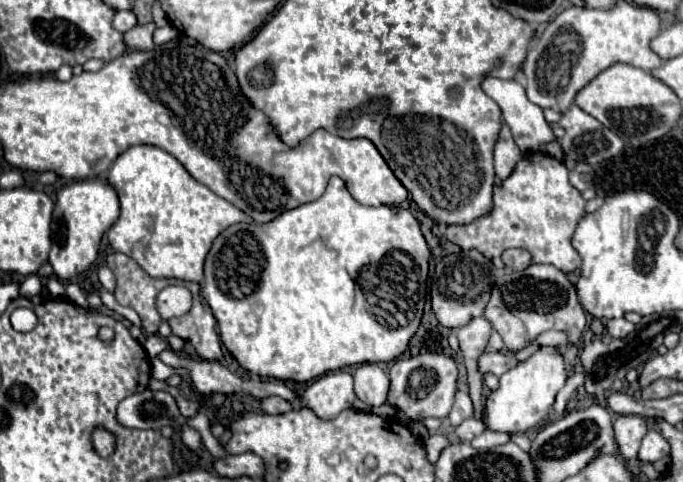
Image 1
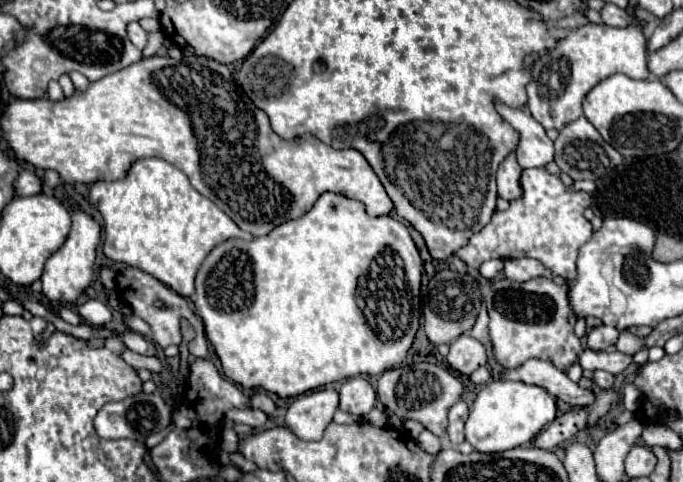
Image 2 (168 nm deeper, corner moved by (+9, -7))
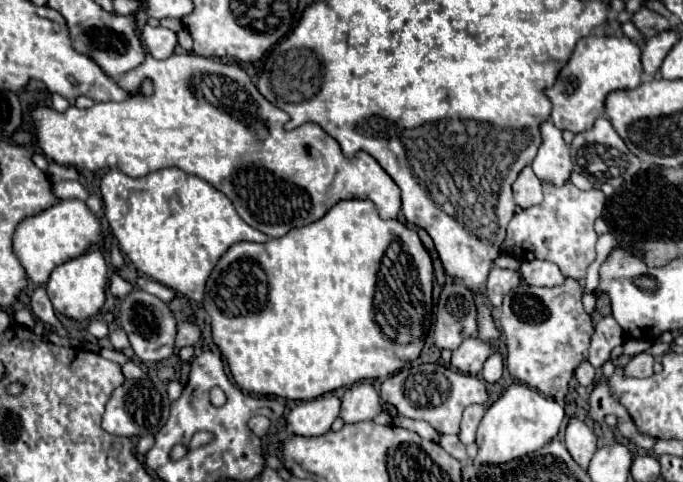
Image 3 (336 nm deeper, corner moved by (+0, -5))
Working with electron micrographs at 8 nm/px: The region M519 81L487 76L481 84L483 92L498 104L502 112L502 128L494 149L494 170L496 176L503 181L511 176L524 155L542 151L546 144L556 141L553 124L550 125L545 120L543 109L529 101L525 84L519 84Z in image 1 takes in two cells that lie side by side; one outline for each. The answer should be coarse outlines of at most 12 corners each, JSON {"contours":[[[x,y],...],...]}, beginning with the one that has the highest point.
{"contours":[[[487,76],[483,92],[498,104],[521,153],[556,141],[544,110],[519,79]],[[507,123],[494,149],[496,176],[505,181],[524,153]]]}

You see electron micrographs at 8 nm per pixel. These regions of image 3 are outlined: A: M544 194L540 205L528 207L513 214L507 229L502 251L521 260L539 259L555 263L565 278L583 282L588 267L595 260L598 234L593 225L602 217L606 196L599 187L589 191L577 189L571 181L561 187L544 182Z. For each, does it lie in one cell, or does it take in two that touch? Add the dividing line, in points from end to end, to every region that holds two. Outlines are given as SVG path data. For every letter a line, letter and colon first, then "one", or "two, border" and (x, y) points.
A: one

